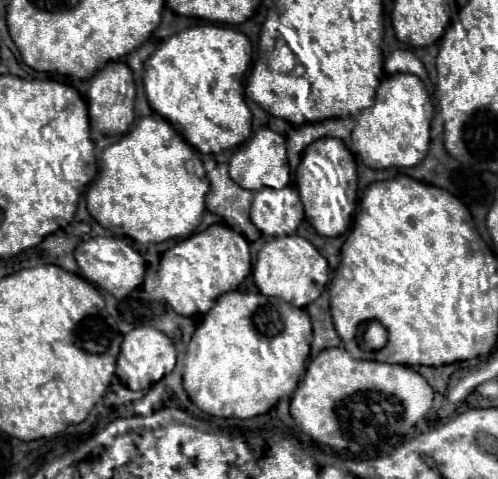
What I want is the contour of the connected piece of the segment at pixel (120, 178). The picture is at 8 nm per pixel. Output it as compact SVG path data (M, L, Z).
M155 116L140 118L122 138L120 136L117 142L109 144L103 150L101 160L101 174L87 192L87 208L91 216L97 218L97 222L113 236L129 236L141 244L167 242L173 238L189 238L201 224L209 180L203 166L199 164L199 154L167 120Z

